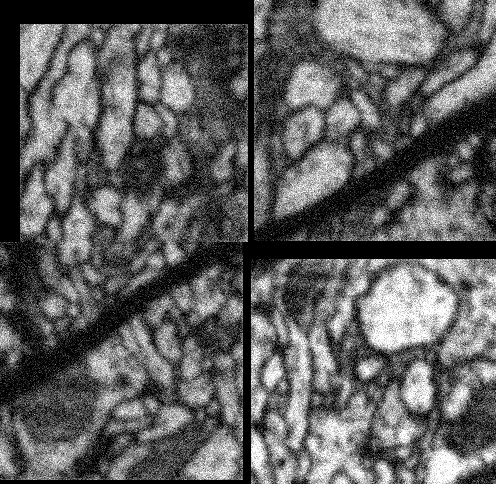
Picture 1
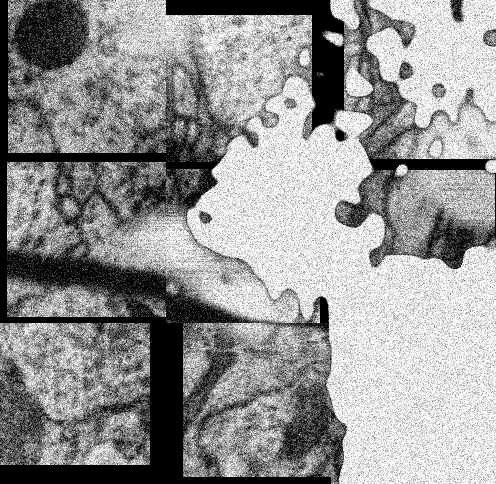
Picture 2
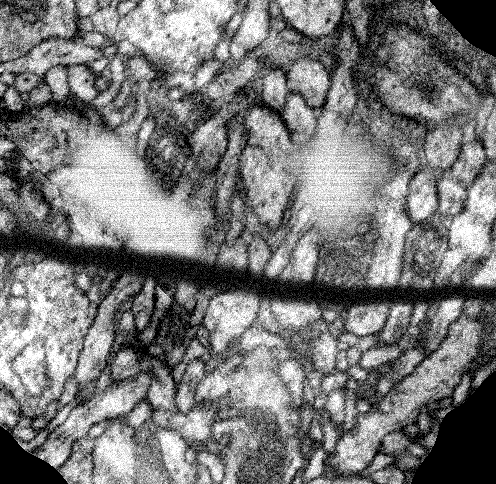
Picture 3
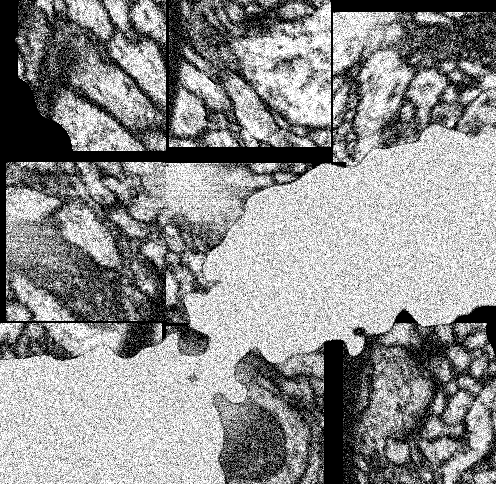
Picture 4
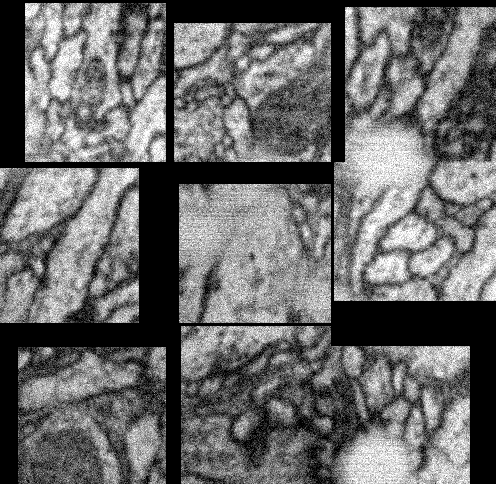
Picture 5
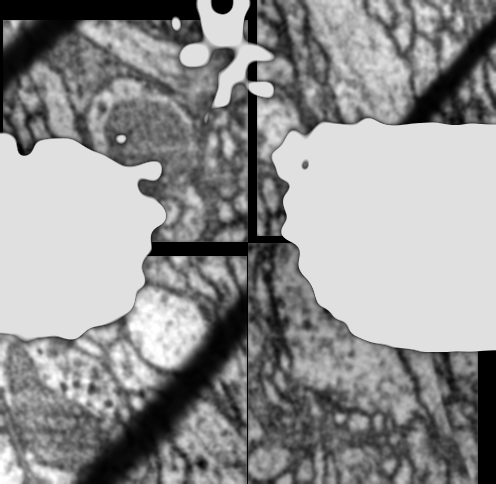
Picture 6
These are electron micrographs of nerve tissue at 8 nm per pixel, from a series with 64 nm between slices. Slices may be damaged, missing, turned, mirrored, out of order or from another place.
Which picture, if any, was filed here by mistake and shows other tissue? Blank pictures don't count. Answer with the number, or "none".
2

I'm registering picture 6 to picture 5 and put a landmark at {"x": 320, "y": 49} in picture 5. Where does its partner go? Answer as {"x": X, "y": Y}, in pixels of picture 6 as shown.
{"x": 29, "y": 351}

